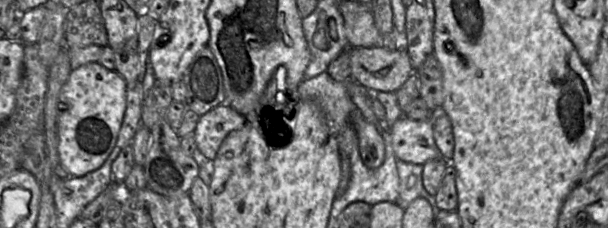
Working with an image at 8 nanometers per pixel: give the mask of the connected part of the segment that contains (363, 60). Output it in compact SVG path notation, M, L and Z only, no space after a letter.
M351 48L351 79L371 92L396 92L413 73L406 50Z

